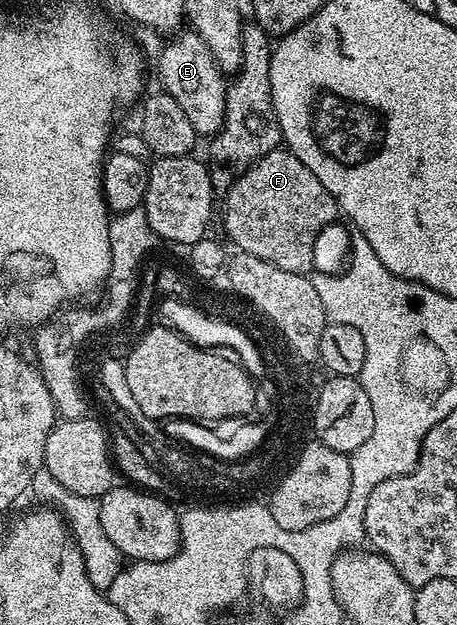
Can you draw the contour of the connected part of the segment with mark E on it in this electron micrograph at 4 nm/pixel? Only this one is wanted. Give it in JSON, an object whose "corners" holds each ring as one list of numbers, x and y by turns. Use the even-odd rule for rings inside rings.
{"corners":[[191,28,181,29,179,32,171,35,168,42,160,50,160,59,156,62,156,70,160,73,160,82,163,93,174,96,178,104,182,107,182,112,186,112,190,125,194,128,197,136,214,136,222,128,224,123,224,113,226,112,226,92,228,91,228,82,223,70,218,68,214,56,210,56,210,48,202,44,202,36,198,36,195,30]]}

